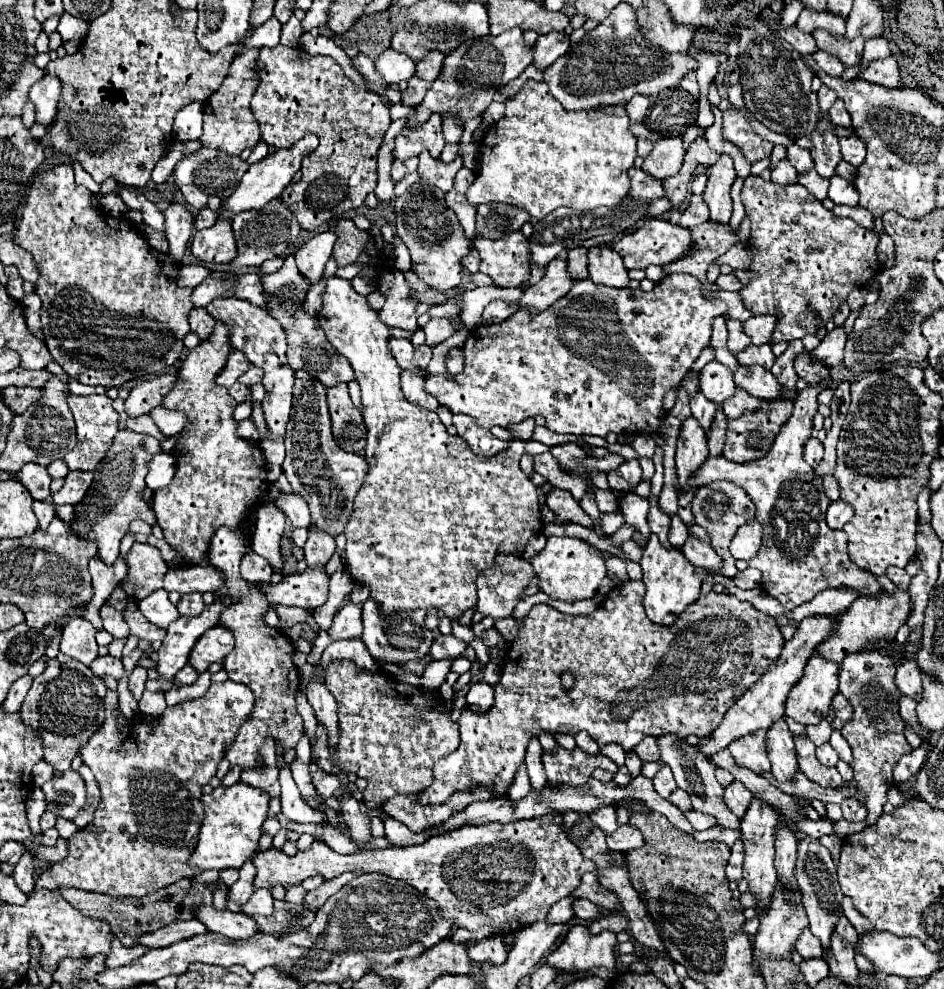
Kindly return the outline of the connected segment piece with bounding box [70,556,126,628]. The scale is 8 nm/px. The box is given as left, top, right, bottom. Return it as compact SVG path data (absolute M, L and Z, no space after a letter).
M94 556L88 564L88 570L92 576L92 598L86 602L86 606L74 606L74 610L70 610L70 616L84 616L88 622L100 628L102 620L98 616L98 610L108 600L112 590L126 578L126 562L118 558L114 566L108 566Z

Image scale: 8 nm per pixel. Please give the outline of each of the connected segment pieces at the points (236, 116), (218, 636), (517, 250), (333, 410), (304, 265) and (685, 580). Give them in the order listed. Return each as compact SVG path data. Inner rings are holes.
M248 50L242 56L238 56L228 76L224 78L222 86L206 100L204 104L204 132L200 142L208 148L222 150L228 154L240 154L244 148L254 148L260 140L258 122L250 112L250 98L258 86L258 76L254 74L254 62L256 62L258 50Z
M214 626L198 638L198 642L194 644L194 648L190 652L188 664L200 674L212 662L224 660L232 648L234 648L234 636L230 634L230 630L222 628L222 626Z
M514 232L500 240L476 238L474 246L482 258L480 272L492 276L498 286L510 288L528 282L528 240L522 232Z
M338 384L334 388L328 388L326 394L328 394L334 440L342 450L362 454L362 448L366 444L366 426L360 410L350 400L348 386Z
M332 228L332 230L316 234L314 238L310 238L304 246L296 250L296 266L312 284L320 280L324 266L328 258L332 256L334 242L336 242L336 232Z
M650 534L650 540L642 554L642 572L644 572L644 584L646 584L646 596L644 596L644 608L646 616L662 626L672 626L676 618L698 600L700 596L700 578L694 574L694 566L684 558L680 550L666 550L656 534Z

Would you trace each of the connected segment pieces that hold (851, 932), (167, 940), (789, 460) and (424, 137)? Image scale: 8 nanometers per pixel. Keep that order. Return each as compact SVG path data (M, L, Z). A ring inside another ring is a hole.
M842 916L840 922L836 924L836 934L840 934L840 938L844 938L844 940L850 942L850 944L856 944L856 942L858 942L858 932L856 932L856 928L848 922L846 916Z
M188 920L188 922L172 922L156 932L148 932L142 934L136 944L144 944L148 948L164 948L164 946L172 946L184 938L192 938L196 934L206 934L208 928L198 922L198 920Z
M808 386L798 394L790 420L778 432L772 448L764 458L750 462L730 462L724 456L710 458L694 474L694 484L710 484L714 480L730 480L742 486L756 504L756 520L762 524L762 546L758 554L748 560L752 568L762 572L762 588L774 596L786 610L794 610L802 600L798 592L804 588L802 576L792 574L820 574L820 570L838 568L834 566L832 552L826 554L822 544L846 544L844 530L832 530L826 524L826 508L830 504L822 488L822 478L814 474L814 468L802 458L802 446L810 438L812 418L818 410L816 396L822 388ZM772 580L772 582L768 582ZM796 592L796 594L794 594Z
M434 114L434 118L430 118L428 122L424 122L420 128L416 130L408 130L408 132L400 132L396 136L394 142L394 158L398 160L406 160L412 156L422 154L422 150L428 150L432 154L432 158L438 158L440 152L444 150L444 136L442 136L442 118L440 114Z

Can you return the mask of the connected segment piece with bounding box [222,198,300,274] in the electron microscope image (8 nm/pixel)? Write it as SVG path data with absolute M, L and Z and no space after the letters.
M280 198L268 202L260 210L248 210L248 212L238 214L232 220L232 230L234 230L234 238L238 244L238 256L232 262L228 262L222 270L234 272L234 274L254 272L262 262L278 258L278 256L286 256L288 252L296 248L296 240L300 234L298 222L294 222L292 212L280 202Z

